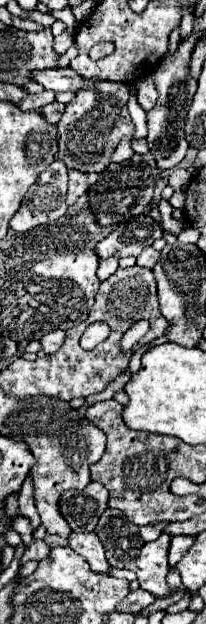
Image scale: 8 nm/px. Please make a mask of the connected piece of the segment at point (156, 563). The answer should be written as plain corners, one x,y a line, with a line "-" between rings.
107,508
103,512
103,516
99,518
99,524
95,528
95,534
103,542
105,552
107,552
107,560
109,560
111,566
133,570
137,574
139,586
143,590
151,592
157,598
163,598
163,596
171,596
173,594
173,590
169,588
169,584
165,580
167,574
169,574
169,562
167,562
167,552
169,552
169,542
171,542
171,536
169,534
163,532
155,542
145,542
139,536
139,528
133,522
129,522
123,512
111,510
111,508

